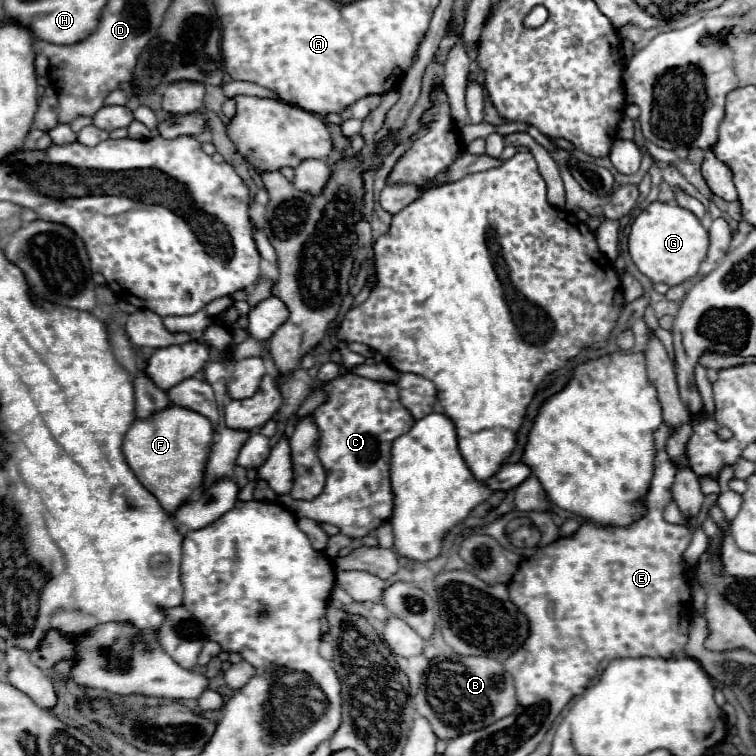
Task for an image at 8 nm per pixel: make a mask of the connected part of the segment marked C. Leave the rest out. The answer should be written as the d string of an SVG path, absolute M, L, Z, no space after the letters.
M352 373L338 375L336 379L322 385L326 401L310 413L310 419L318 427L318 459L326 471L326 487L314 503L284 505L296 517L308 517L318 523L330 523L348 537L364 537L368 531L378 529L392 515L392 487L390 487L390 451L392 443L412 427L414 419L408 409L400 403L400 391L394 383L372 381Z

